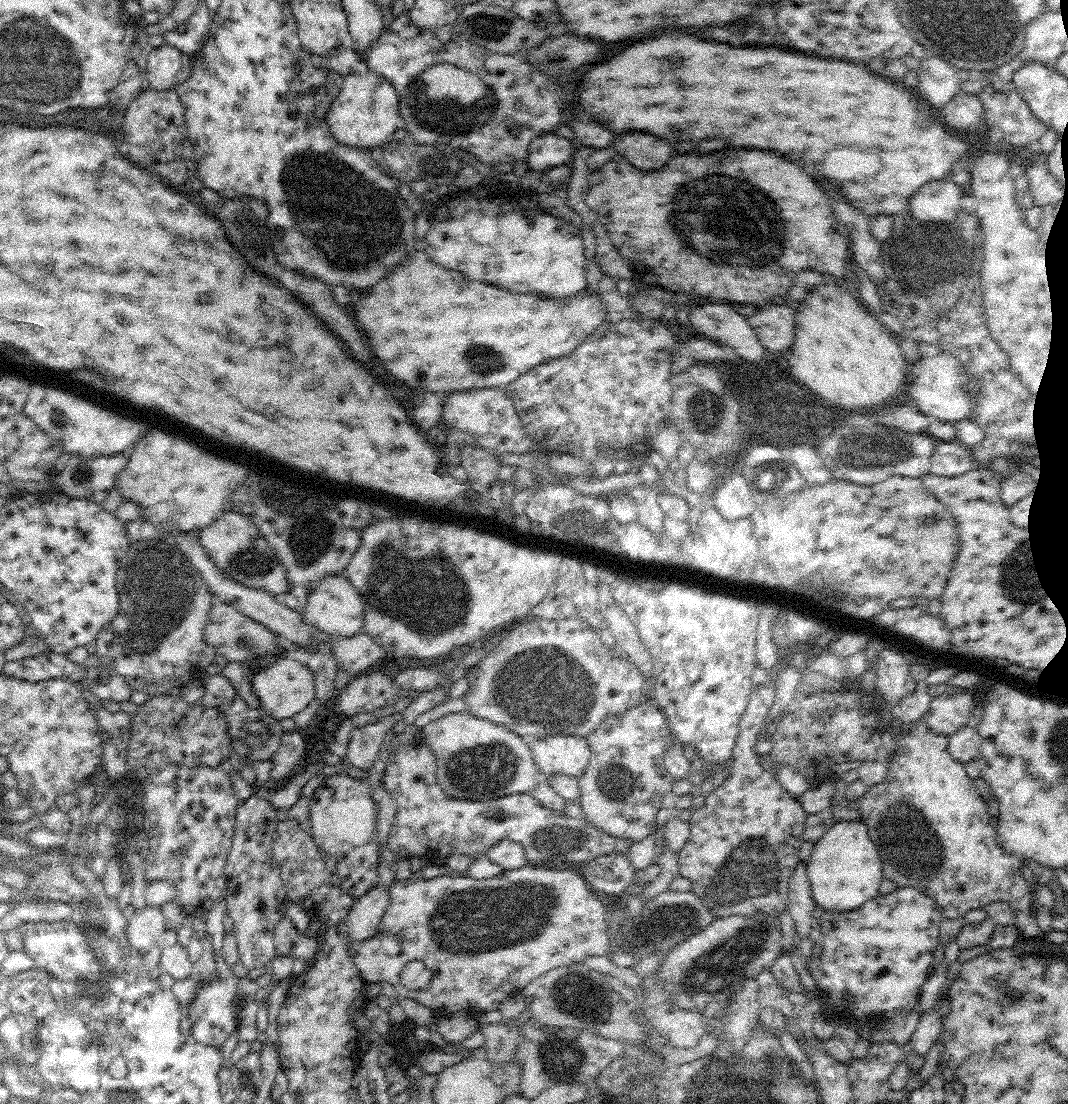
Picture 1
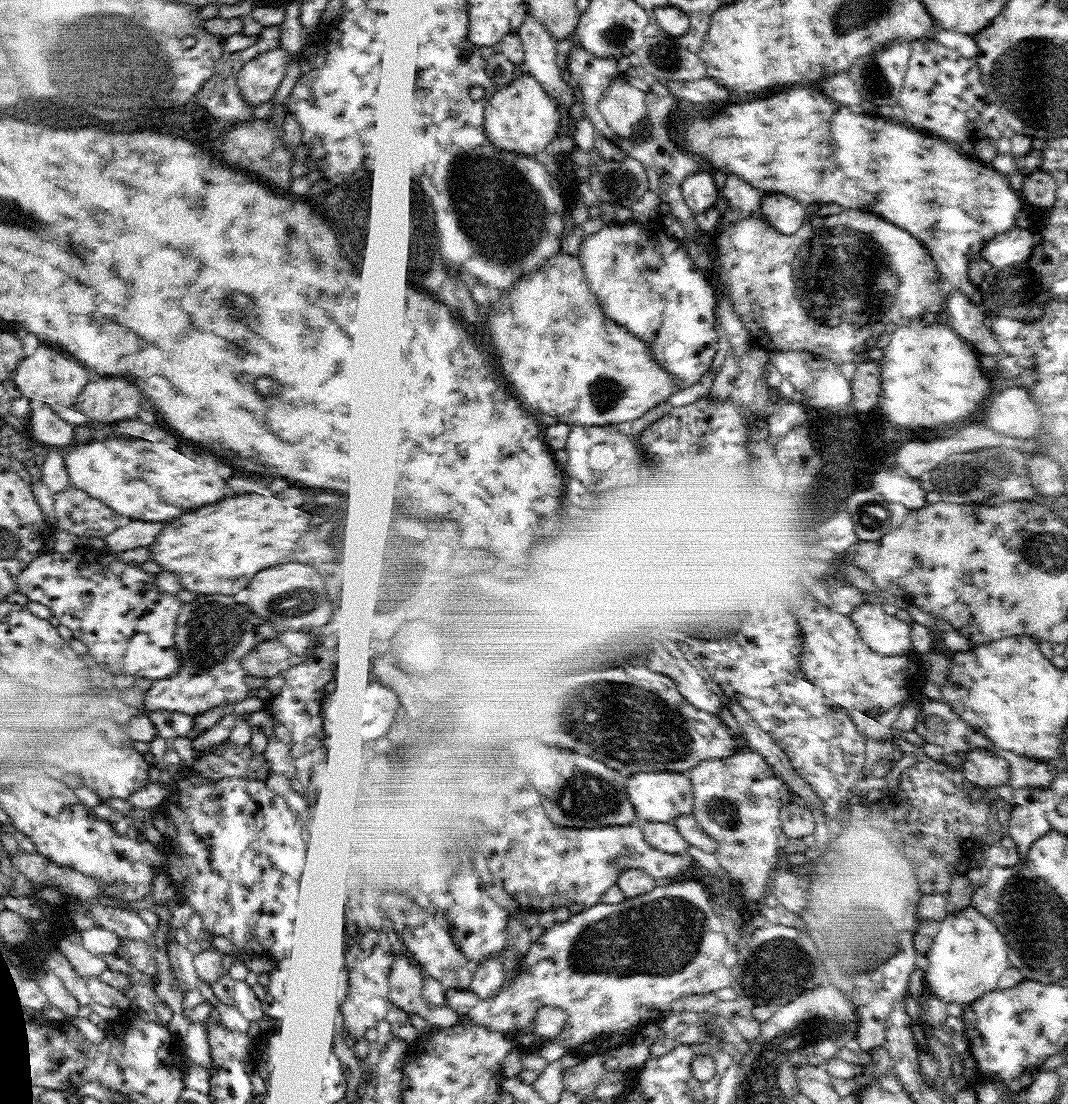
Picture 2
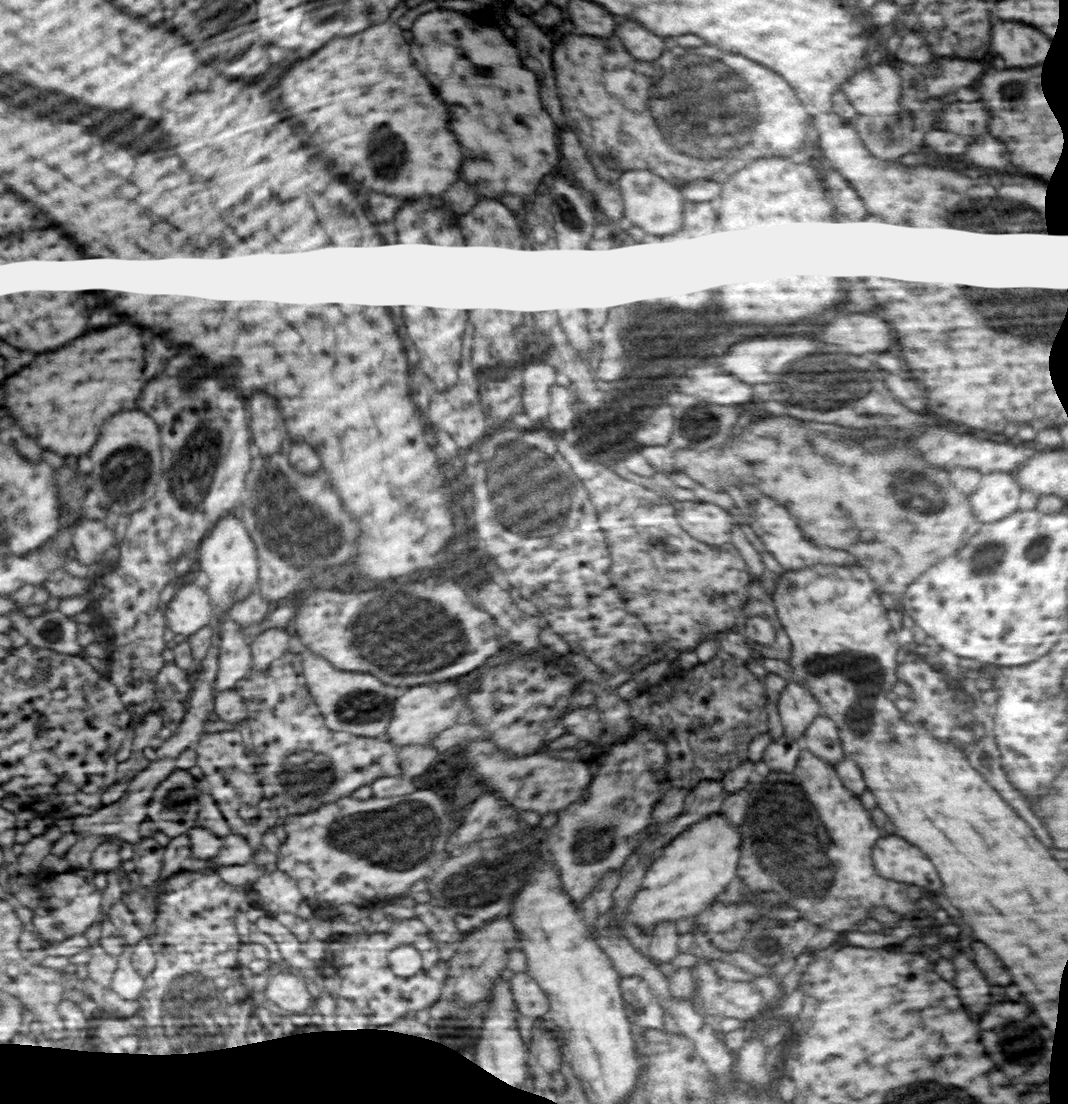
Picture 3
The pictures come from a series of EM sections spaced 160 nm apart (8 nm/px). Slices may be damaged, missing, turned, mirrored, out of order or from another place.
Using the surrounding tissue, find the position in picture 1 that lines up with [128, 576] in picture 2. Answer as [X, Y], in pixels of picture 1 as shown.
[81, 532]

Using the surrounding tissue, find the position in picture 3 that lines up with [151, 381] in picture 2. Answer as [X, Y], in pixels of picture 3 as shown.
[51, 185]

